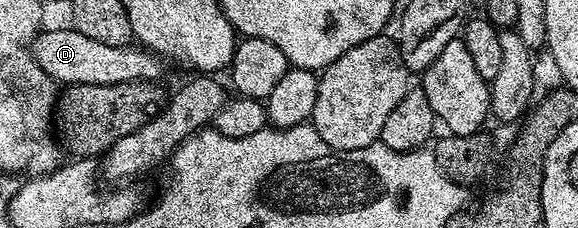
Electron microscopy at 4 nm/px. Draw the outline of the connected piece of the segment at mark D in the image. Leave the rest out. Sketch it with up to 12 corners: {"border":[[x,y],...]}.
{"border":[[72,27],[29,46],[55,83],[158,81],[163,62],[133,44],[108,47]]}

